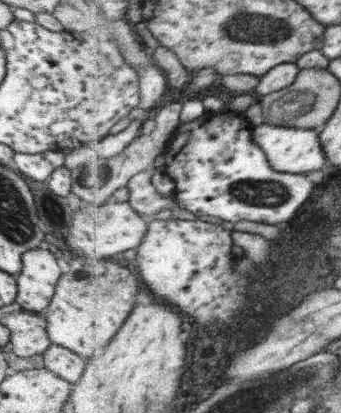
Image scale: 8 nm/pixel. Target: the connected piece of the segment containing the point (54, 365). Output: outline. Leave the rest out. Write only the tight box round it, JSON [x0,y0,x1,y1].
[42,344,87,383]

